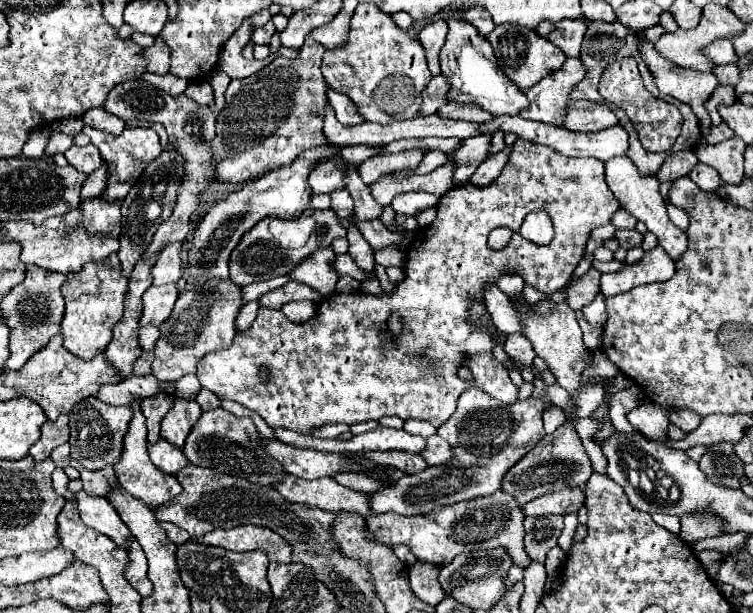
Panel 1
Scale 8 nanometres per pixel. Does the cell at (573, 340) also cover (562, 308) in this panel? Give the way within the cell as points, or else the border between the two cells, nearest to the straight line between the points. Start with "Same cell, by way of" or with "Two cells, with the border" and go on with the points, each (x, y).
Same cell, by way of (570, 324)

